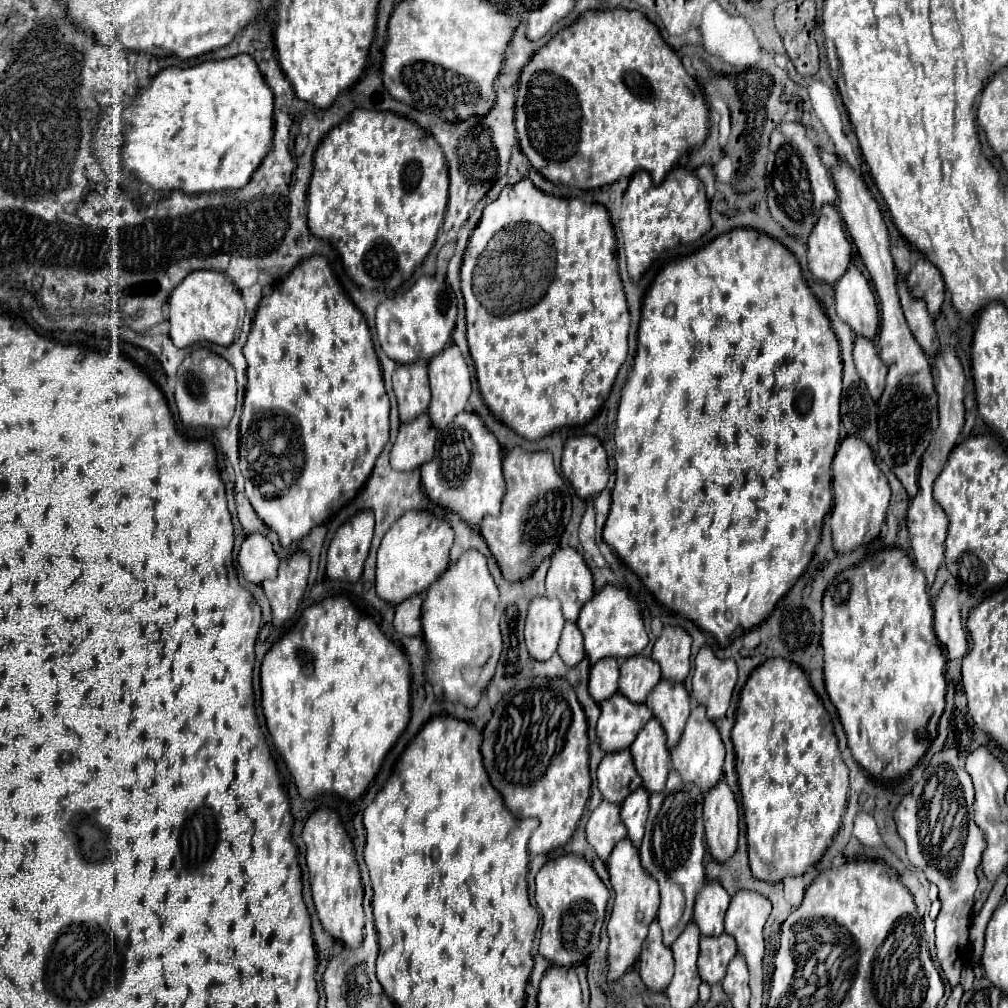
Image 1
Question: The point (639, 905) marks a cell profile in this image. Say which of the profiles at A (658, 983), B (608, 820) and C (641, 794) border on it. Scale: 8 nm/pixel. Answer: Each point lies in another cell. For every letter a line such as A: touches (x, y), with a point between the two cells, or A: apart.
A: touches (645, 939)
B: touches (613, 848)
C: touches (632, 842)

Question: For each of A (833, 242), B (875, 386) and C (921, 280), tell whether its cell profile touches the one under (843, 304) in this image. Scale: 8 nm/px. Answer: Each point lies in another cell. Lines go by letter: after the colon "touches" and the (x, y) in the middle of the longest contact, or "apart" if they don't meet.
A: touches (842, 274)
B: touches (864, 336)
C: apart

